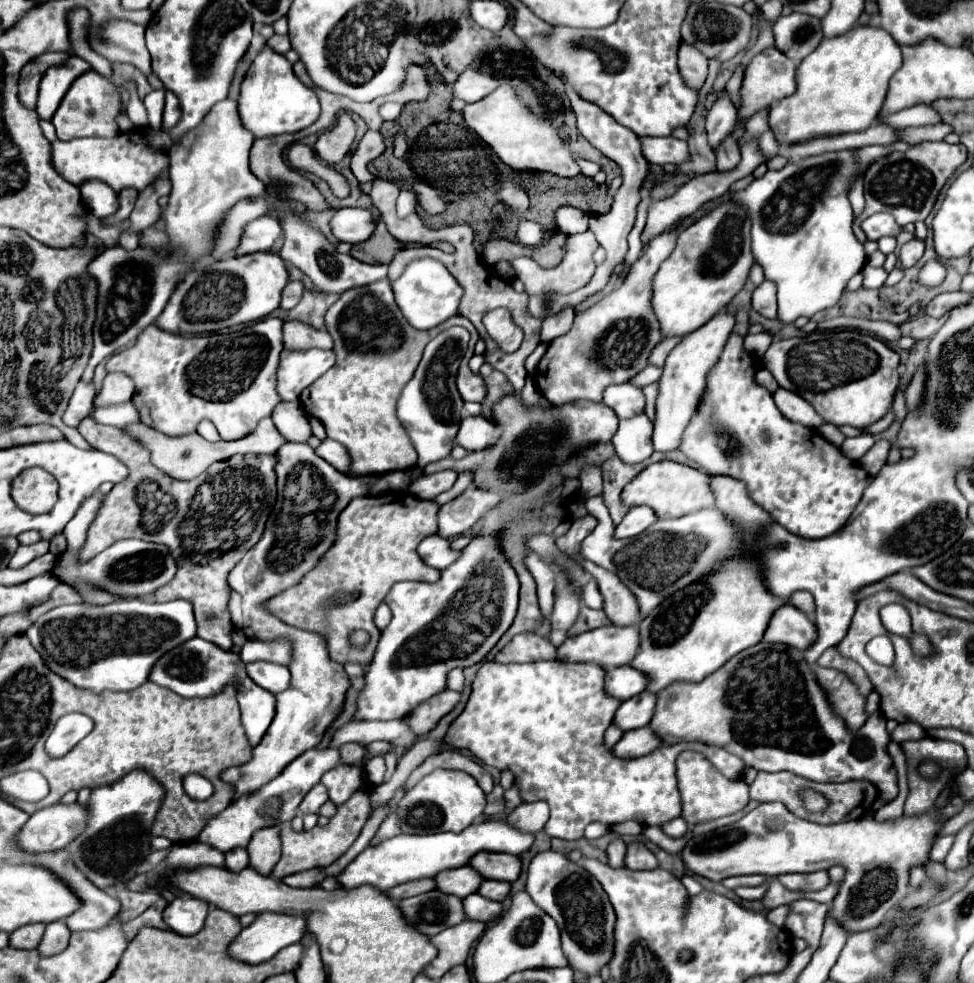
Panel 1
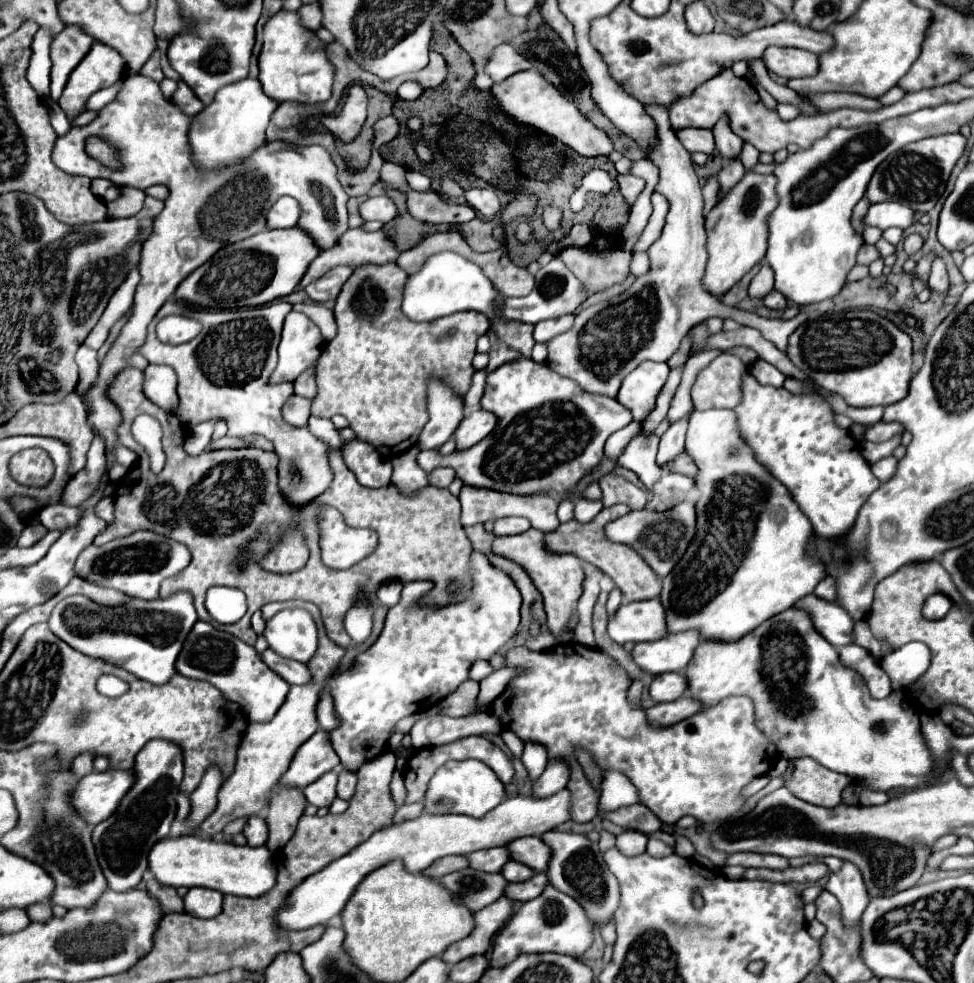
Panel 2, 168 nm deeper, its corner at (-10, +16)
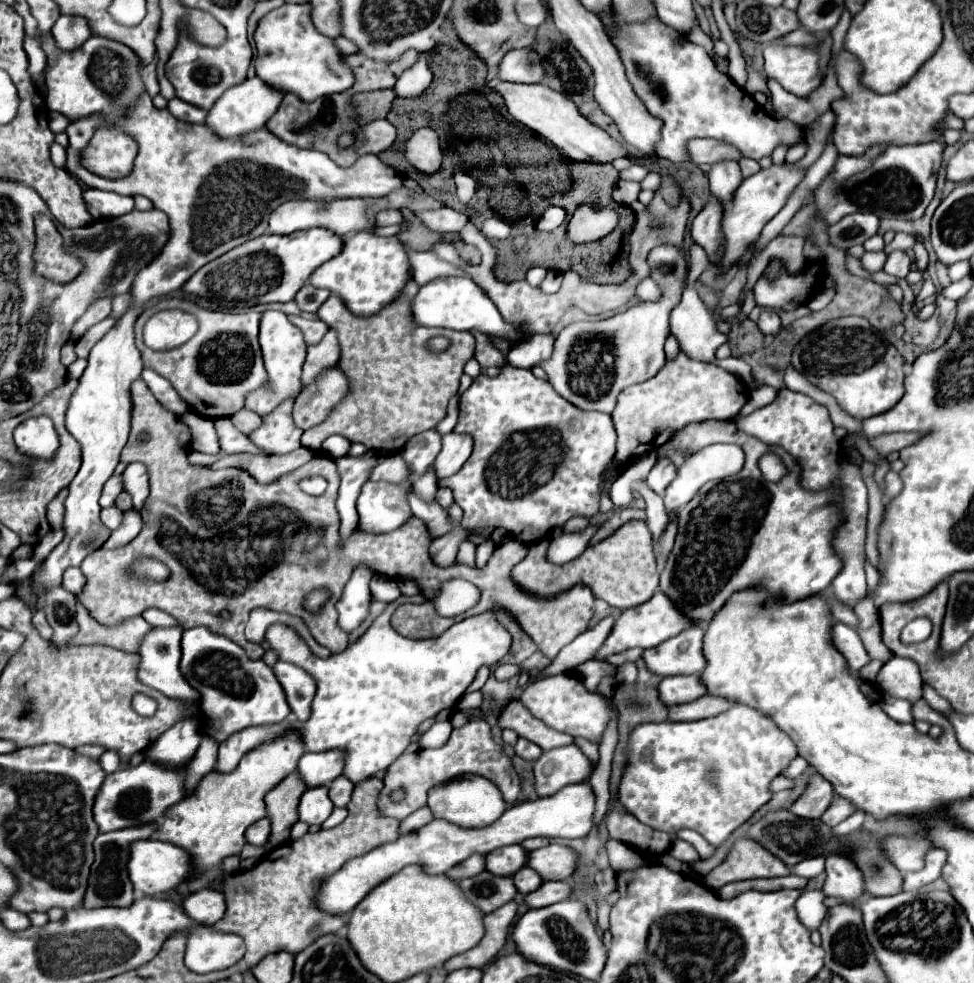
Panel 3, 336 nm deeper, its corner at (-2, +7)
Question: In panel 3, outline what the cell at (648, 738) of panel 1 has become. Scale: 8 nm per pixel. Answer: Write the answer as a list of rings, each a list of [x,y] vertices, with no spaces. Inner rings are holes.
[[[704,695],[704,697],[698,697],[696,701],[670,707],[668,709],[668,721],[698,721],[698,719],[714,717],[714,715],[730,709],[730,707],[732,707],[732,703],[726,699]]]

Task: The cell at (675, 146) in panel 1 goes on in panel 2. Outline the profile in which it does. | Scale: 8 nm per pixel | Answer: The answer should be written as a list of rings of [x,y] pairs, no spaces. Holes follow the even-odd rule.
[[[684,128],[676,132],[680,136],[680,142],[688,152],[704,152],[712,154],[712,130],[706,128]]]

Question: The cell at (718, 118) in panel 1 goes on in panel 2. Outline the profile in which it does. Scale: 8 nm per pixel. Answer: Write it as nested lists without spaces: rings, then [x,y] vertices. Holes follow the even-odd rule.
[[[724,116],[712,130],[714,130],[714,138],[716,138],[716,148],[718,148],[718,152],[722,154],[724,162],[738,158],[744,142],[742,142],[734,132],[730,132],[728,118]]]

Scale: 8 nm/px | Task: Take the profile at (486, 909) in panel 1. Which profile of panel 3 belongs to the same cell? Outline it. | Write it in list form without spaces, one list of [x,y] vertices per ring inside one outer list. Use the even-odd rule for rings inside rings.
[[[544,881],[540,889],[528,893],[524,897],[528,907],[548,907],[552,903],[564,901],[570,895],[572,887],[566,881]]]

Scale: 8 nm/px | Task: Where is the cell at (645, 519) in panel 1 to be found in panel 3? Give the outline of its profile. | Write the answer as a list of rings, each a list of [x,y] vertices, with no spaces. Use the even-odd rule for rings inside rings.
[[[716,443],[716,445],[704,447],[702,451],[698,451],[696,455],[692,455],[690,459],[684,461],[684,465],[678,469],[676,479],[672,481],[672,485],[668,485],[668,491],[664,491],[664,505],[666,505],[668,513],[684,507],[706,481],[736,475],[742,469],[742,465],[744,465],[744,451],[740,447],[736,447],[736,445]]]

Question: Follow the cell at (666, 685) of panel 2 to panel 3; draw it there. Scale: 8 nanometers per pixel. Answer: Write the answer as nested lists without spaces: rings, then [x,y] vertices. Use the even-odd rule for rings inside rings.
[[[688,675],[688,677],[664,677],[662,683],[658,685],[660,701],[666,707],[680,705],[694,701],[704,695],[704,685],[698,675]]]

